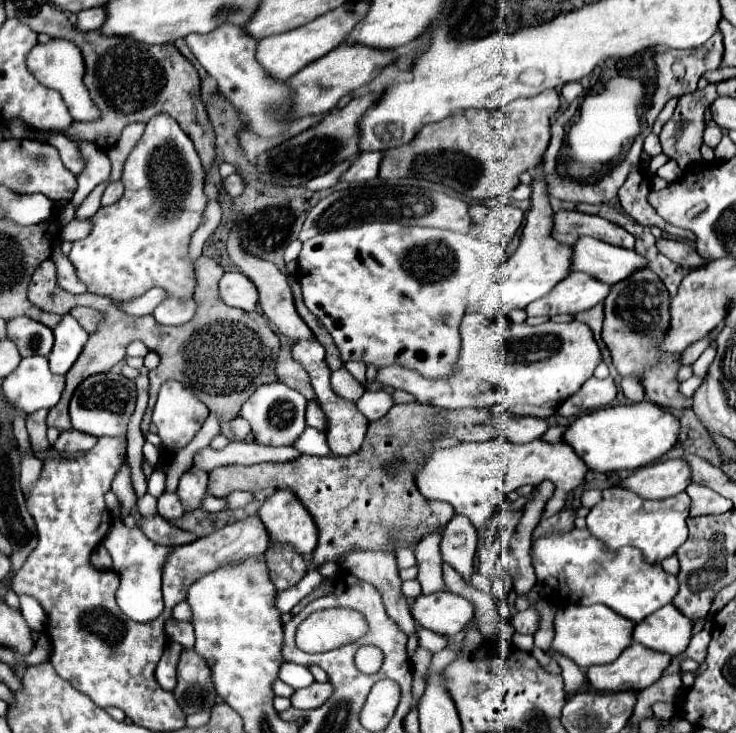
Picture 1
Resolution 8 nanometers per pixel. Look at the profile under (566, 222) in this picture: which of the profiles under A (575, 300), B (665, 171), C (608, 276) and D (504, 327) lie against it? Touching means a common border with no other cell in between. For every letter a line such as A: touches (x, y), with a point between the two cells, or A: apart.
A: apart
B: apart
C: touches (604, 241)
D: apart

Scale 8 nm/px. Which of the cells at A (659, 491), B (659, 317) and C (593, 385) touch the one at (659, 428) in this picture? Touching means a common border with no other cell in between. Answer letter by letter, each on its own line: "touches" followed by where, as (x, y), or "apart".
A: touches (645, 465)
B: touches (656, 403)
C: touches (595, 408)

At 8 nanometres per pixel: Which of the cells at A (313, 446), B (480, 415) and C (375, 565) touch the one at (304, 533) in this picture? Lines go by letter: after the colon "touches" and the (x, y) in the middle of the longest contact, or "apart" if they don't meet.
A: apart
B: touches (307, 511)
C: apart

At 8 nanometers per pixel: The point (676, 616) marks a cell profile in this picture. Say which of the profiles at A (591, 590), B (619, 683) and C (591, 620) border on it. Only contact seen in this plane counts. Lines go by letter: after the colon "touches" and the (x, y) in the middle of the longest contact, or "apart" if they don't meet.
A: touches (653, 612)
B: touches (653, 649)
C: touches (632, 632)

